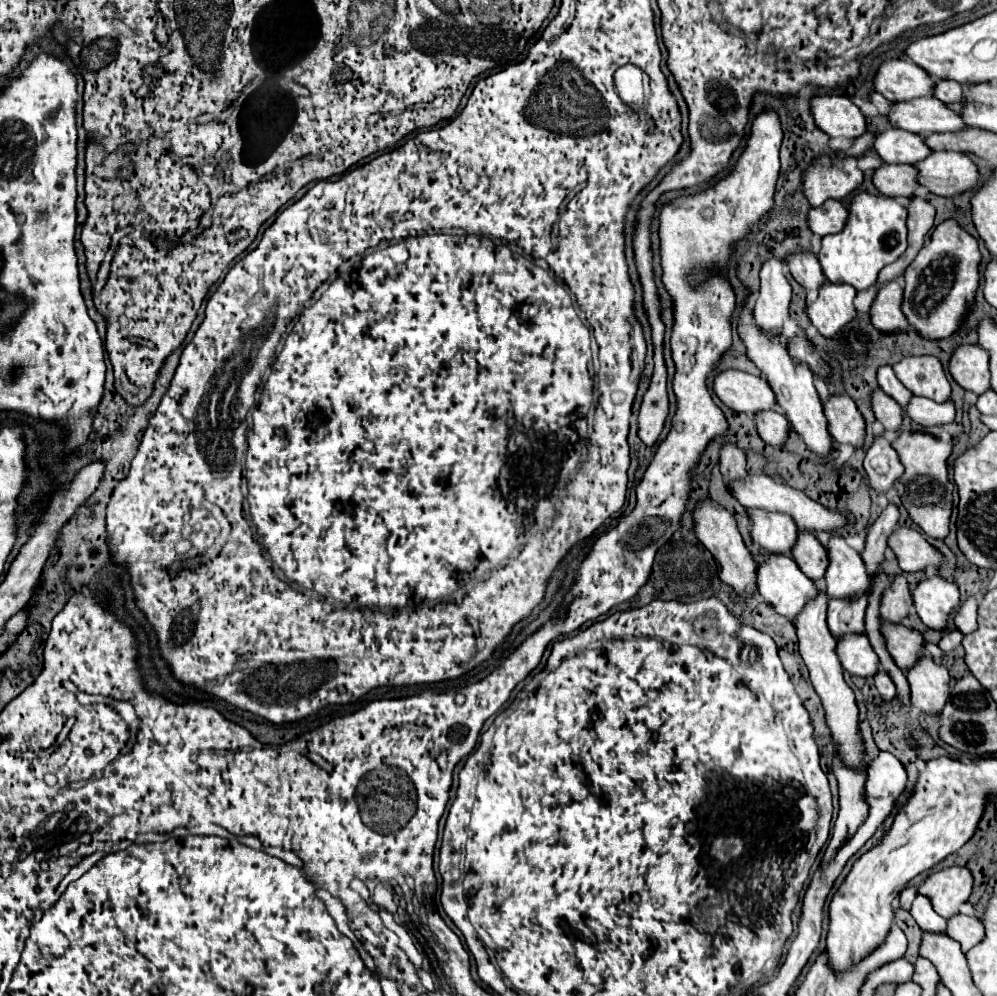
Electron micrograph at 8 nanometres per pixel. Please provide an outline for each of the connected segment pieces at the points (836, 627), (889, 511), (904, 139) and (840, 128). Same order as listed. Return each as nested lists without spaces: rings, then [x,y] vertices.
[[[866,594],[856,604],[848,604],[848,600],[830,600],[828,604],[828,628],[836,638],[846,634],[864,634],[864,604]]]
[[[888,504],[882,514],[878,516],[878,520],[872,524],[872,528],[868,530],[866,536],[866,550],[862,554],[862,560],[866,562],[868,574],[872,574],[872,564],[876,564],[876,560],[884,560],[884,550],[886,550],[886,540],[888,536],[896,530],[900,520],[900,510],[896,504]]]
[[[900,128],[880,132],[874,140],[874,150],[886,164],[918,164],[932,154],[922,136]]]
[[[816,96],[812,100],[812,112],[818,128],[822,128],[830,138],[858,138],[866,132],[864,114],[846,96]]]

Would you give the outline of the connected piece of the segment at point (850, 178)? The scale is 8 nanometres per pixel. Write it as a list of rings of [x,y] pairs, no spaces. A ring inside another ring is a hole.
[[[828,150],[814,166],[804,174],[804,194],[812,206],[824,204],[828,198],[842,200],[858,190],[864,182],[862,170],[856,166],[856,158],[834,160]],[[826,162],[830,166],[826,166]]]

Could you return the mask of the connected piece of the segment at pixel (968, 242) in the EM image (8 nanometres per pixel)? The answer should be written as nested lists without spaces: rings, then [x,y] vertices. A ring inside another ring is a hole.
[[[944,220],[934,228],[930,242],[904,272],[904,316],[908,316],[908,322],[924,334],[924,338],[948,338],[962,324],[980,288],[980,262],[978,240],[956,220]]]

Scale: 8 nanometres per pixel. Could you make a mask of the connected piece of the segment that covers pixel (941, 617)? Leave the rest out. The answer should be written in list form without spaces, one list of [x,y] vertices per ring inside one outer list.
[[[942,576],[922,580],[912,592],[912,596],[918,616],[928,628],[934,630],[944,630],[950,614],[960,606],[958,586],[944,580]]]

